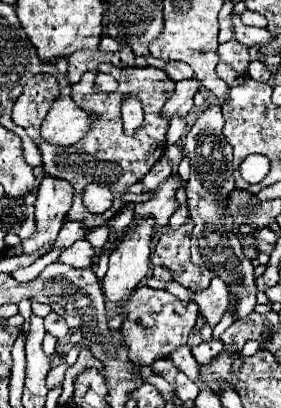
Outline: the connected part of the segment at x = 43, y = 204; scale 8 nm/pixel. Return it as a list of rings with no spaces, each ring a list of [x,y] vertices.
[[[44,177],[36,199],[36,233],[22,241],[22,253],[34,253],[54,245],[62,219],[74,201],[74,187],[68,181]]]

